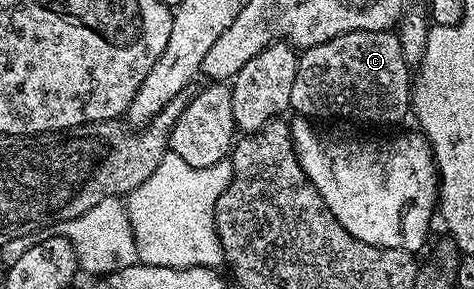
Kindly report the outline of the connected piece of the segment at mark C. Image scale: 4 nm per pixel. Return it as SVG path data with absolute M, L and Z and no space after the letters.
M395 30L351 31L330 41L322 41L299 52L294 73L294 89L290 89L290 107L297 116L316 119L353 119L356 123L384 123L391 115L409 114L410 66L403 59L402 47Z

